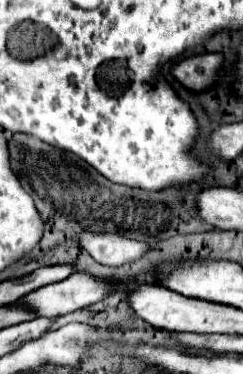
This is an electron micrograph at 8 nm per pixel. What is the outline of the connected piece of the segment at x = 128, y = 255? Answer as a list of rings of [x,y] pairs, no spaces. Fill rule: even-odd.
[[[81,231],[79,245],[103,265],[123,265],[139,259],[149,251],[147,243],[125,237],[123,233],[93,233]]]

